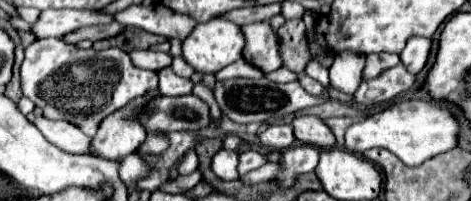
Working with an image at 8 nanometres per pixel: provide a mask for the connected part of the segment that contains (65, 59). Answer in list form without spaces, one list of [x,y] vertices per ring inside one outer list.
[[[50,37],[50,39],[36,39],[34,43],[30,43],[26,47],[24,55],[26,57],[20,65],[20,83],[22,83],[24,97],[34,101],[34,105],[42,109],[46,119],[64,119],[64,121],[76,125],[78,129],[82,129],[82,133],[86,133],[90,137],[94,137],[94,133],[98,131],[98,125],[102,123],[104,117],[108,117],[116,109],[124,107],[132,97],[142,95],[158,85],[158,75],[154,71],[138,69],[130,61],[130,55],[122,49],[104,49],[104,51],[86,49],[84,51],[84,49],[78,49],[76,45],[64,43],[62,39]]]

